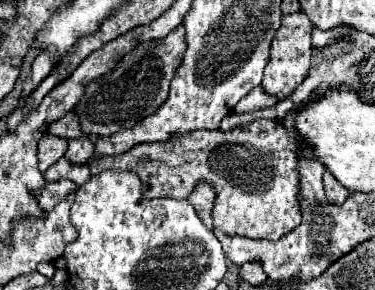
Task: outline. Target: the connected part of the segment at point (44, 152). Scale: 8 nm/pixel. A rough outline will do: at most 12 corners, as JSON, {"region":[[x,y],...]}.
{"region":[[44,134],[38,142],[38,170],[64,156],[68,140]]}

